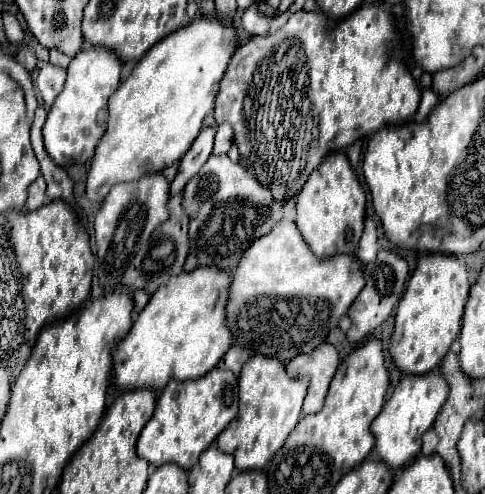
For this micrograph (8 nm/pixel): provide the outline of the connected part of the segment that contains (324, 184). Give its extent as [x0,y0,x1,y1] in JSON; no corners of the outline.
[295,152,365,258]

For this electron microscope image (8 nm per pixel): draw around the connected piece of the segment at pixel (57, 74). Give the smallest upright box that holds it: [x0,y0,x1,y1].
[35,62,65,108]

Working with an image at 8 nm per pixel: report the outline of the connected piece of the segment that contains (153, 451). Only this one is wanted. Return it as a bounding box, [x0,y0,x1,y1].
[137,368,237,470]

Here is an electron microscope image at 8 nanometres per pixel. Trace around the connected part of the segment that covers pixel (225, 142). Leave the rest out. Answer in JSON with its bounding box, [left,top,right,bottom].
[213,124,233,156]

